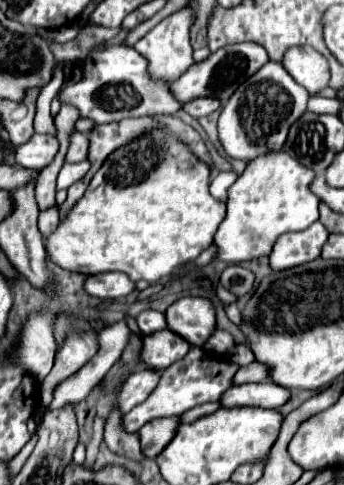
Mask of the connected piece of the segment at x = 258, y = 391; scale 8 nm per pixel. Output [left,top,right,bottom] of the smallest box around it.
[220,381,292,409]

